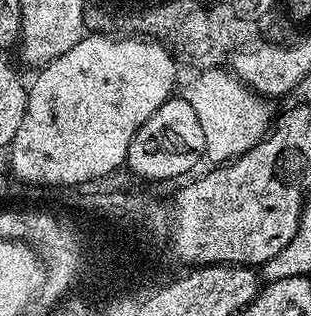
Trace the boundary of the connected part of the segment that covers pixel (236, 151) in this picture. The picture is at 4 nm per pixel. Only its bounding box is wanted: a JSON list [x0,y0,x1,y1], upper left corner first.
[183,68,275,163]

